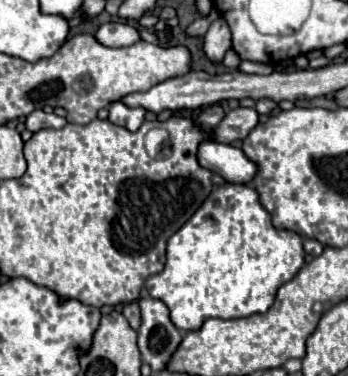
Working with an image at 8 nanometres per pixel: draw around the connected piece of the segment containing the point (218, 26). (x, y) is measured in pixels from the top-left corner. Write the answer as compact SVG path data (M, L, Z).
M218 17L218 19L210 25L208 33L204 35L204 53L208 55L210 61L220 63L222 57L224 57L224 53L226 53L230 47L232 47L230 27L228 27L228 23L226 23L224 17Z

